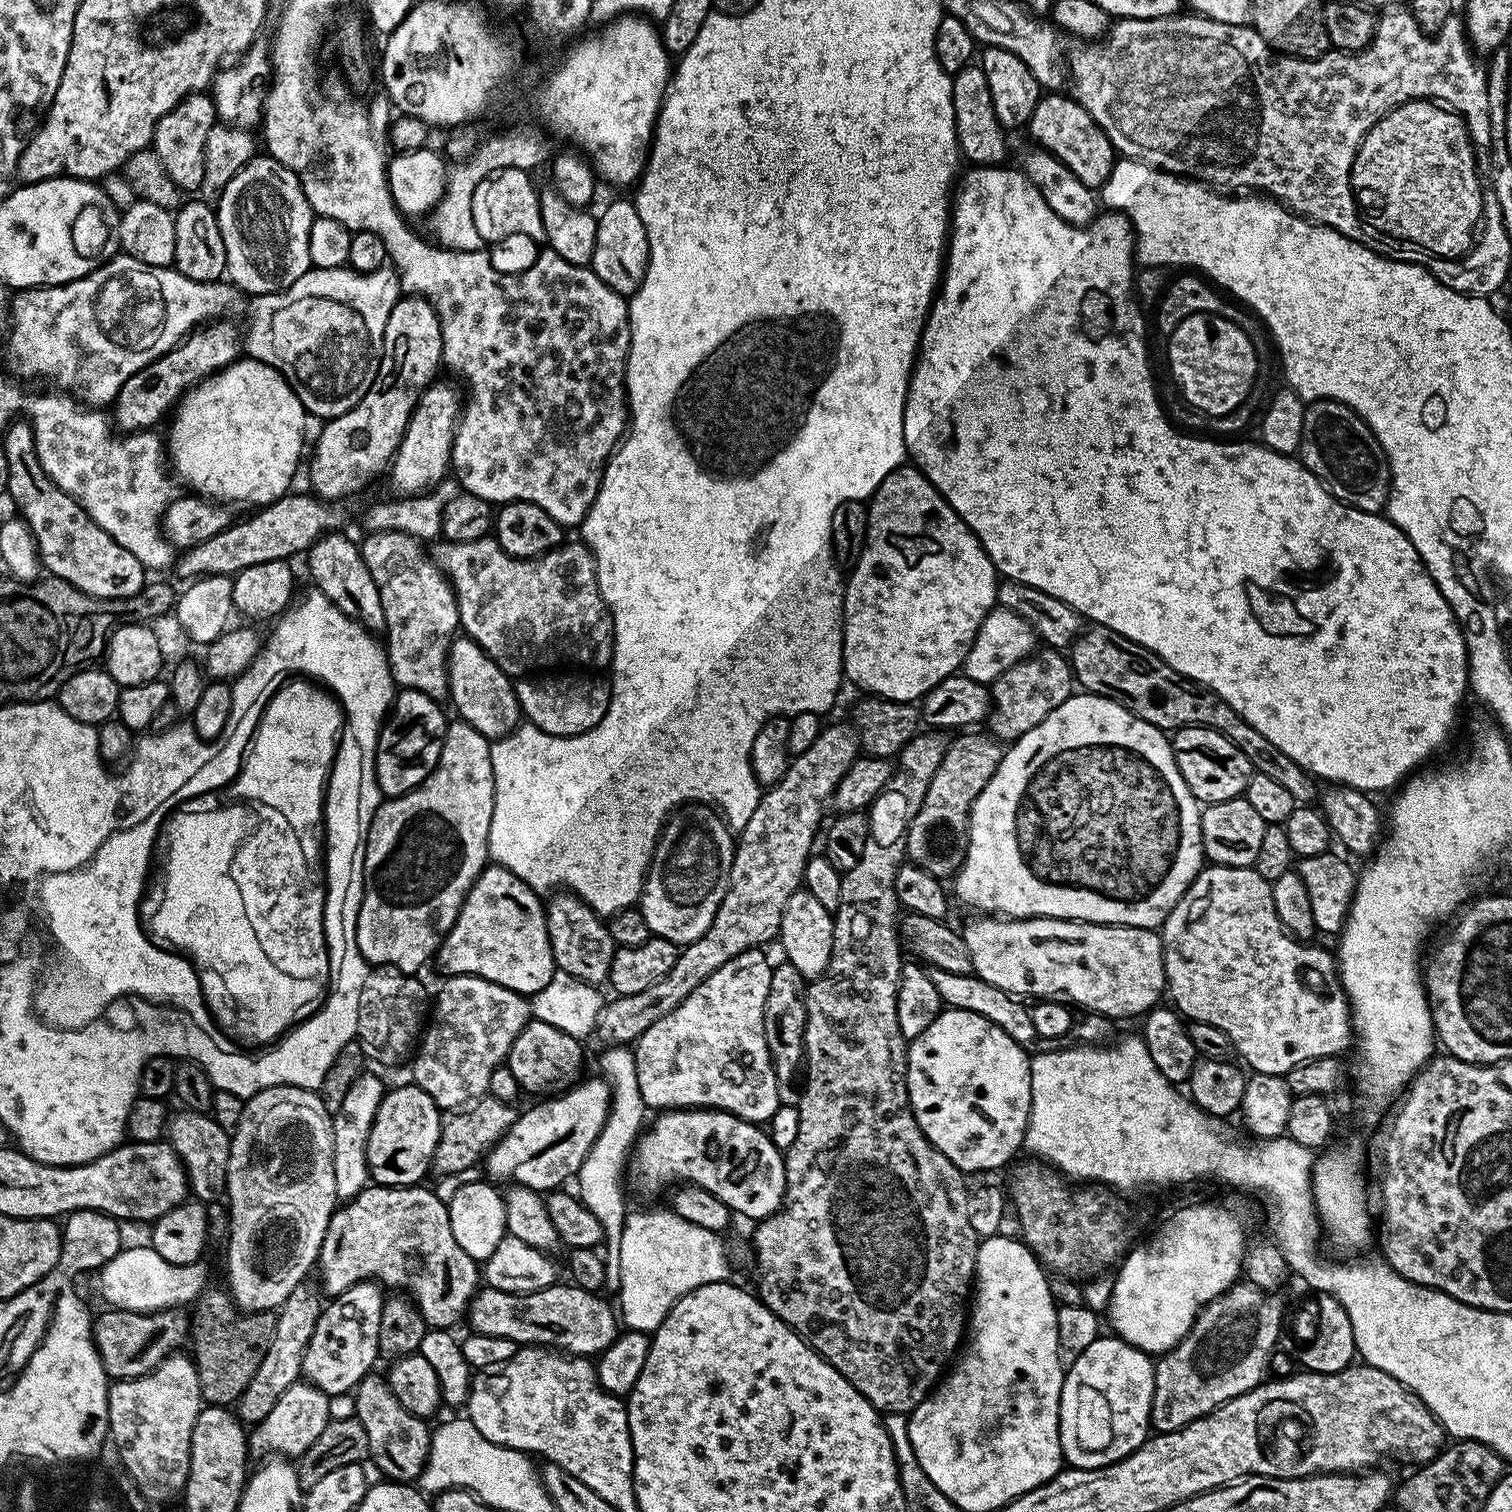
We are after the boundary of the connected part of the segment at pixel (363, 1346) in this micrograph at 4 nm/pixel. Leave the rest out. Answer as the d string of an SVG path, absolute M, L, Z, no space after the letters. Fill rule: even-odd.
M365 1282L350 1286L342 1295L331 1297L328 1303L332 1304L323 1305L302 1358L302 1376L307 1383L318 1386L318 1390L329 1397L342 1395L351 1393L360 1380L375 1369L372 1367L380 1356L378 1318L382 1318L385 1299L381 1285Z

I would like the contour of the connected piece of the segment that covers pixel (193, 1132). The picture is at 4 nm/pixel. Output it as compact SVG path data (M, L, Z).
M180 1110L180 1113L173 1115L166 1124L166 1140L178 1154L178 1158L184 1164L184 1169L188 1175L188 1186L191 1195L201 1202L221 1199L225 1195L227 1186L227 1163L230 1159L231 1135L218 1122L214 1122L207 1112L189 1112Z

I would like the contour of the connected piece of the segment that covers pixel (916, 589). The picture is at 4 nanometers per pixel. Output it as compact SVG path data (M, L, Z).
M901 466L896 469L896 471L890 473L886 479L881 482L876 491L876 495L871 497L870 507L868 510L868 537L866 538L866 546L862 550L862 558L858 558L855 568L851 569L849 578L846 580L846 587L844 590L844 676L847 679L852 679L854 683L860 688L865 688L865 693L871 694L873 696L881 697L885 700L898 700L901 702L916 702L923 698L928 691L930 691L934 686L938 686L938 682L942 682L947 676L957 675L963 669L964 659L966 654L970 650L970 646L974 642L974 638L978 634L978 630L982 626L982 622L986 618L986 614L992 608L997 607L996 603L996 590L998 587L998 573L996 567L990 562L990 558L986 554L984 547L978 542L978 538L975 534L971 532L966 526L966 522L962 519L959 514L955 512L951 506L944 501L944 495L939 492L926 477L924 477L923 472L915 466Z

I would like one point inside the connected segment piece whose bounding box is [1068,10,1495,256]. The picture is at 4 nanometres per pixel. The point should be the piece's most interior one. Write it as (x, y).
(1206, 100)

